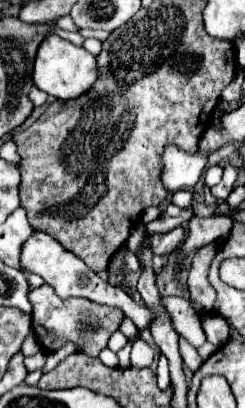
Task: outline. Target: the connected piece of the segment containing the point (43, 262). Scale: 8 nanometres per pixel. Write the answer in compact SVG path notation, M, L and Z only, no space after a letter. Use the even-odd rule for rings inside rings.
M34 232L26 244L22 246L22 266L26 268L26 272L34 272L38 276L44 278L44 282L48 286L52 286L58 294L58 298L72 298L72 296L80 296L80 298L88 298L92 302L100 302L100 304L108 304L108 306L116 306L120 308L128 318L132 318L132 322L136 324L136 328L148 330L148 322L152 322L152 310L148 310L148 306L144 304L136 304L128 294L124 294L120 288L110 286L108 282L104 282L96 272L92 272L80 258L76 258L72 252L68 252L66 248L62 248L52 236L44 234L44 232Z

